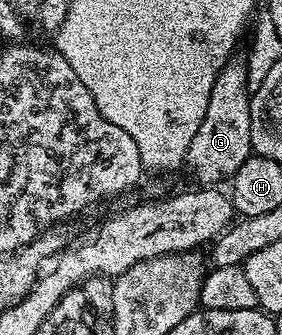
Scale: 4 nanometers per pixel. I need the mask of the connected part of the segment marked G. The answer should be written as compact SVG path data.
M233 58L222 66L218 78L214 78L214 88L210 90L210 102L206 102L206 118L194 134L186 157L186 168L200 179L204 186L212 186L216 180L227 181L253 155L250 142L250 81L248 66L243 59Z

